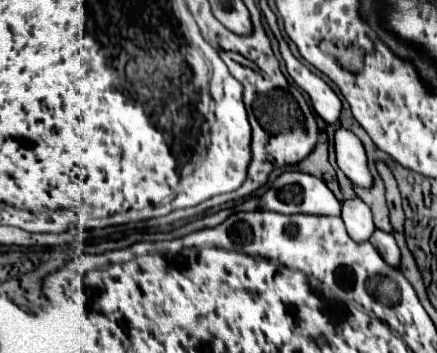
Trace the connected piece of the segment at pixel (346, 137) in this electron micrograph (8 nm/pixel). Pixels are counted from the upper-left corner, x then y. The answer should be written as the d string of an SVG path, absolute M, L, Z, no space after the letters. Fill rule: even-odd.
M337 129L333 137L339 169L357 185L371 187L373 177L367 169L367 155L361 141L347 129Z

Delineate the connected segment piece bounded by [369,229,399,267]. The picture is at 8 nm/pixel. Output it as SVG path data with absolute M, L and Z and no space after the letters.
M375 229L375 235L371 237L369 243L379 251L379 255L383 255L383 259L389 265L399 267L399 247L397 247L397 243L395 243L395 239L393 239L391 233Z

